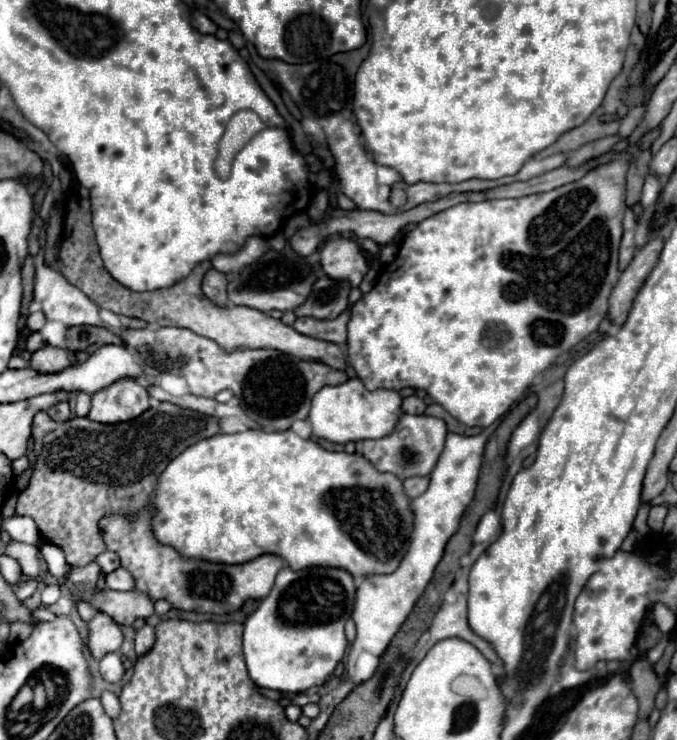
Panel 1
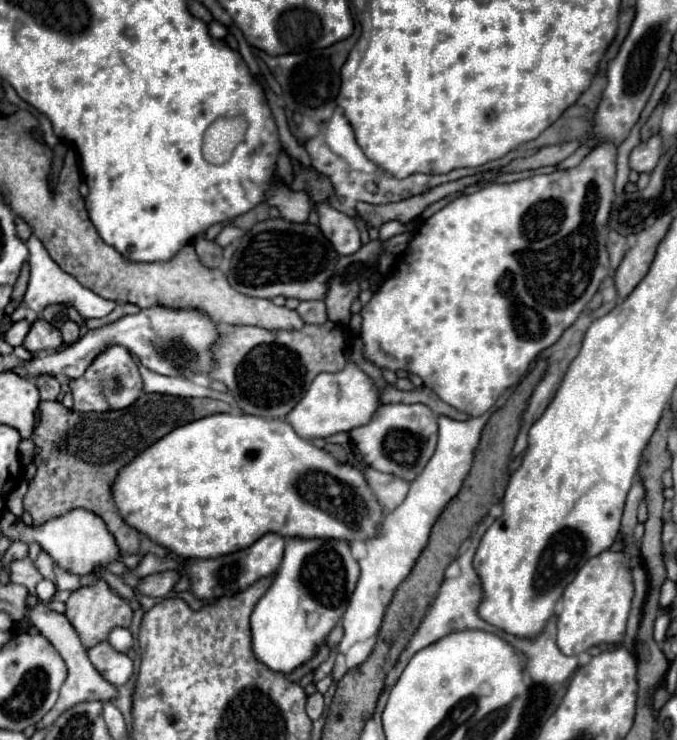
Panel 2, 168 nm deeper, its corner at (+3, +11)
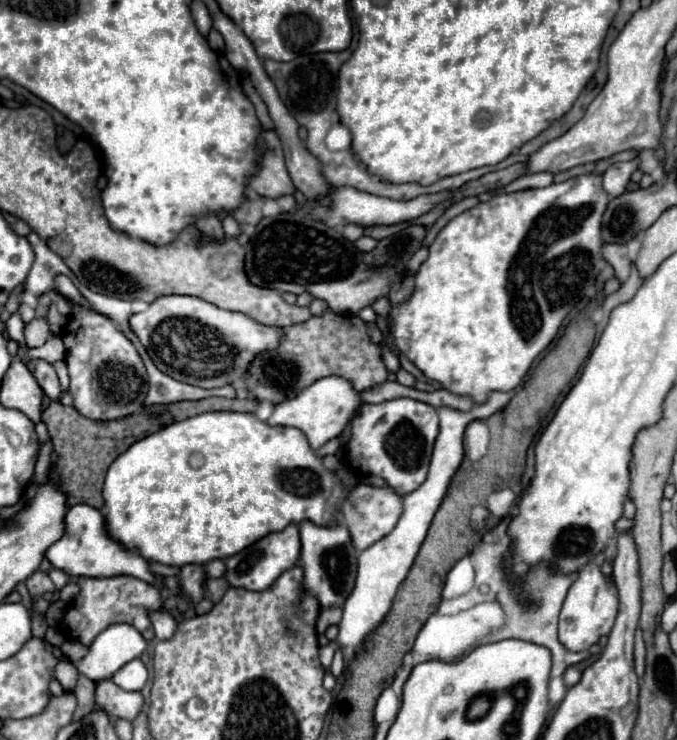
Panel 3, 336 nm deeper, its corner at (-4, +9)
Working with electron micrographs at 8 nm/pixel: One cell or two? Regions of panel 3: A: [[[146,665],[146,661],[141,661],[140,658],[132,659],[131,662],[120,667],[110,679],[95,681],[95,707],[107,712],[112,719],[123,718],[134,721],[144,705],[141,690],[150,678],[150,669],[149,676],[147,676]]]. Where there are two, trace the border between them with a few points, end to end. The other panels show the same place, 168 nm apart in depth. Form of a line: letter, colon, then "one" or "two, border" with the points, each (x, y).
A: two, border (110, 679), (125, 690), (140, 692)

